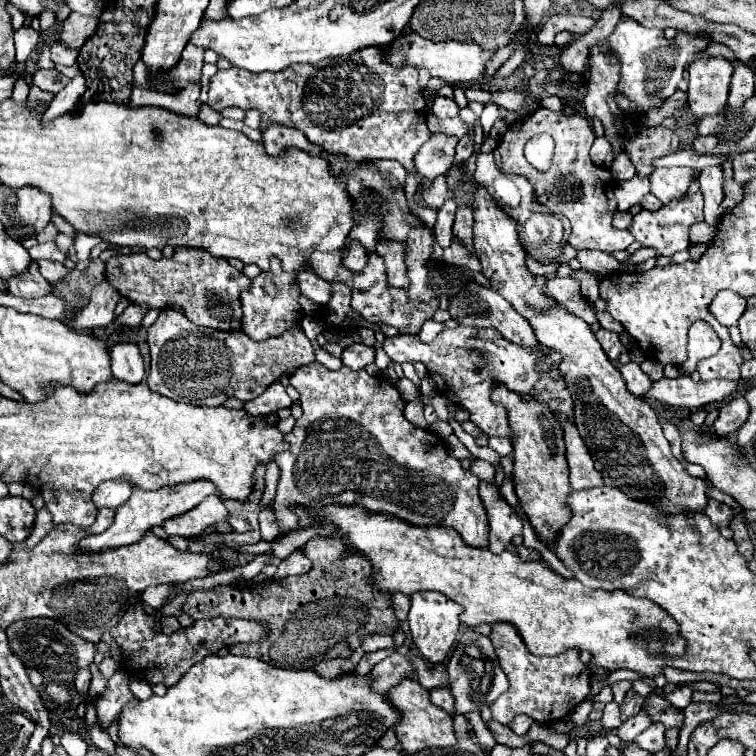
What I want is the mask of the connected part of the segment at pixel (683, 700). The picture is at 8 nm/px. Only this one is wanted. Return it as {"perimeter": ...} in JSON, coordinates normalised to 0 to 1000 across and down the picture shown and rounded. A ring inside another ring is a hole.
{"perimeter":[[[905,907],[905,910],[897,910],[897,913],[892,913],[889,918],[881,918],[881,926],[886,929],[886,931],[892,931],[894,937],[899,937],[899,939],[905,939],[910,931],[913,931],[913,923],[915,923],[915,910],[910,910],[910,907]]]}

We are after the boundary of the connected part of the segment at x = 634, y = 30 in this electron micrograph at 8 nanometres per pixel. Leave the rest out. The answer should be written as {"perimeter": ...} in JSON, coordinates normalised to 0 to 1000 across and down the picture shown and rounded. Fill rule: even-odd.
{"perimeter":[[[823,21],[815,32],[812,42],[804,48],[804,71],[817,82],[820,87],[820,108],[817,122],[839,130],[844,138],[844,148],[839,156],[849,159],[854,153],[857,140],[854,138],[873,138],[881,130],[886,130],[897,111],[902,108],[902,98],[918,77],[929,74],[937,56],[929,53],[929,48],[915,48],[907,42],[897,42],[892,50],[878,50],[878,42],[868,37],[852,37],[841,26]]]}

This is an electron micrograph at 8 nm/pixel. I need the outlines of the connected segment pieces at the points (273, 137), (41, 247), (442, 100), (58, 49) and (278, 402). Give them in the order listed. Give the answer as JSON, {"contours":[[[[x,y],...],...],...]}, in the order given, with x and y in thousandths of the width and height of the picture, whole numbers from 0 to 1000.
{"contours":[[[[357,164],[357,169],[349,172],[344,169],[344,175],[347,175],[347,190],[357,206],[368,206],[370,201],[376,201],[376,196],[394,196],[402,201],[413,201],[415,206],[426,201],[415,190],[407,190],[405,180],[397,172],[378,169],[373,164]]],[[[71,320],[48,323],[45,328],[37,331],[37,336],[40,336],[40,341],[42,341],[45,347],[50,347],[50,344],[77,344],[77,347],[85,347],[85,344],[87,344],[87,339],[74,328]]],[[[579,127],[571,138],[571,148],[579,153],[579,156],[601,156],[606,153],[608,143],[603,140],[603,135],[598,130],[590,130],[590,127]]],[[[74,53],[74,56],[66,58],[66,71],[69,71],[69,82],[95,87],[95,85],[101,85],[101,77],[103,77],[106,66],[93,63],[93,61],[85,61],[79,53]]],[[[360,508],[339,529],[325,532],[323,542],[331,545],[331,548],[360,548],[360,545],[368,545],[370,540],[384,540],[384,537],[386,537],[386,529],[378,521],[376,511],[373,508]]]]}

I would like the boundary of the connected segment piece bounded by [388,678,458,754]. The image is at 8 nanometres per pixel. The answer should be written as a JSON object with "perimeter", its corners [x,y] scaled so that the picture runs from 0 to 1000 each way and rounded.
{"perimeter":[[[548,897],[532,899],[524,910],[516,910],[513,918],[519,918],[519,931],[529,939],[532,952],[524,960],[524,976],[532,984],[532,992],[537,997],[553,997],[561,989],[595,989],[606,981],[601,963],[598,963],[598,947],[587,942],[585,937],[574,934],[569,929],[569,918],[563,910],[558,910]]]}

